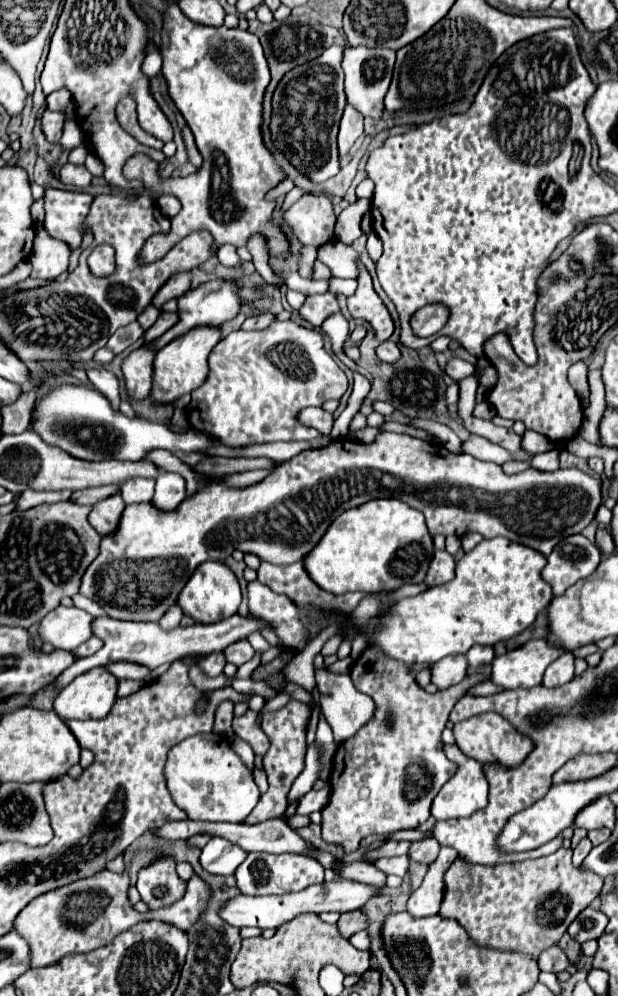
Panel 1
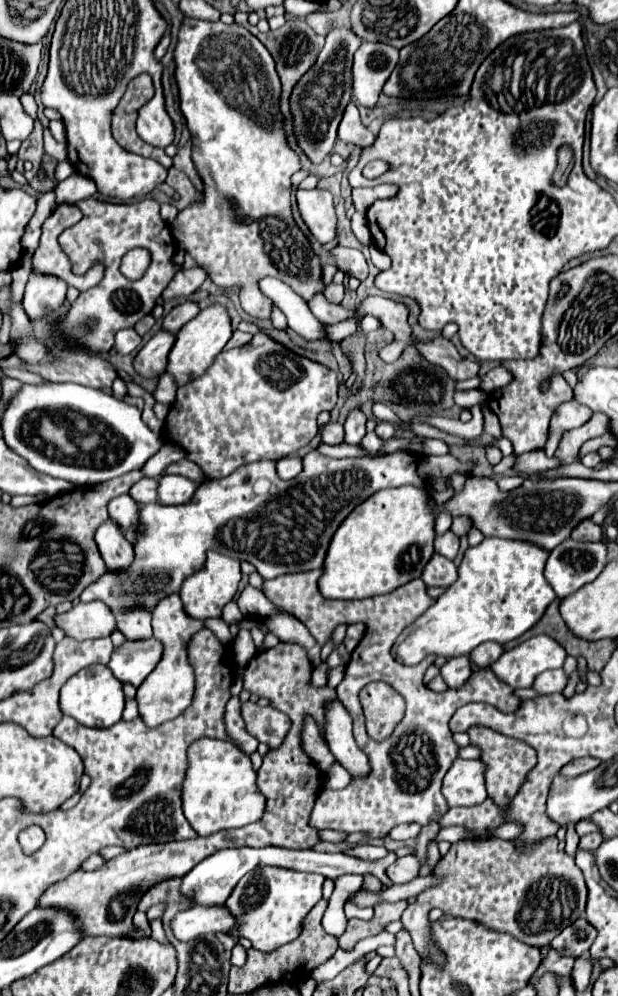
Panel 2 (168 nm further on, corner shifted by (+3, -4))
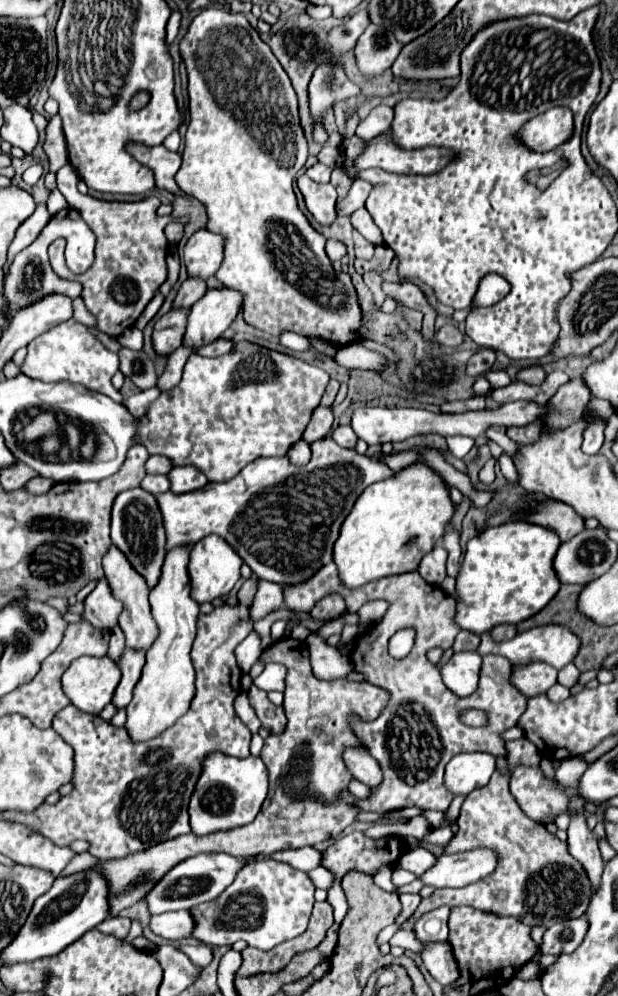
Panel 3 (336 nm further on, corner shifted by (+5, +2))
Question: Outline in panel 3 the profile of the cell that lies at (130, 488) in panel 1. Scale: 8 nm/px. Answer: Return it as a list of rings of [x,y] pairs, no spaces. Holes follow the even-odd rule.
[[[148,474],[144,476],[142,484],[140,484],[144,490],[152,492],[152,494],[160,494],[160,492],[166,492],[170,490],[170,480],[168,476],[154,476],[154,474]]]

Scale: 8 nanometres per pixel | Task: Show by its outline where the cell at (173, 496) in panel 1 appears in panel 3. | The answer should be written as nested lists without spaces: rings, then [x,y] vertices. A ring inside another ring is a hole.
[[[176,466],[176,468],[170,470],[168,478],[172,482],[170,490],[174,494],[192,492],[192,490],[198,490],[198,488],[208,484],[206,476],[202,472],[198,472],[198,468],[194,468],[194,466]]]

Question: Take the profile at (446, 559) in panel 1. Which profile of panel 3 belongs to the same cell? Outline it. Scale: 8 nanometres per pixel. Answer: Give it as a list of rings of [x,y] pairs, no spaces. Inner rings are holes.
[[[440,544],[434,546],[432,552],[428,552],[422,562],[420,562],[420,568],[418,572],[422,574],[422,578],[428,582],[428,584],[434,584],[438,586],[444,578],[446,578],[446,548],[442,548]]]

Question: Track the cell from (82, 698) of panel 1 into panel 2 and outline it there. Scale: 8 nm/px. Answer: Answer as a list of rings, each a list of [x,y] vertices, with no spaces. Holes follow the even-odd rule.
[[[92,664],[88,668],[82,668],[78,674],[74,674],[60,690],[60,710],[66,716],[72,716],[76,722],[84,726],[94,728],[110,728],[116,722],[122,720],[124,710],[124,694],[122,694],[122,682],[110,672],[108,666]]]

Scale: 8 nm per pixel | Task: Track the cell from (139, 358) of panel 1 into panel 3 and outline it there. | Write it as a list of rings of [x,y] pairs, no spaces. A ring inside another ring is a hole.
[[[172,308],[168,314],[156,320],[152,334],[154,350],[162,356],[172,354],[182,344],[186,324],[188,324],[188,310],[184,308]]]

